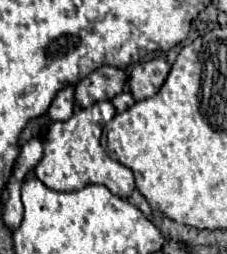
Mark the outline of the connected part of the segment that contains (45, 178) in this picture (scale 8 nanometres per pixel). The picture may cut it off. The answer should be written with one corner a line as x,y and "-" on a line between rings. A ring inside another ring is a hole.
106,100
95,103
95,107
89,109
77,109
67,121
51,123
45,137
45,155
35,167
37,179
43,181
53,191
75,191
75,189
83,189
89,183
99,183
105,185
117,197
129,197
135,189
131,169
113,161
99,143
103,125
115,114
115,107
111,105
110,100

